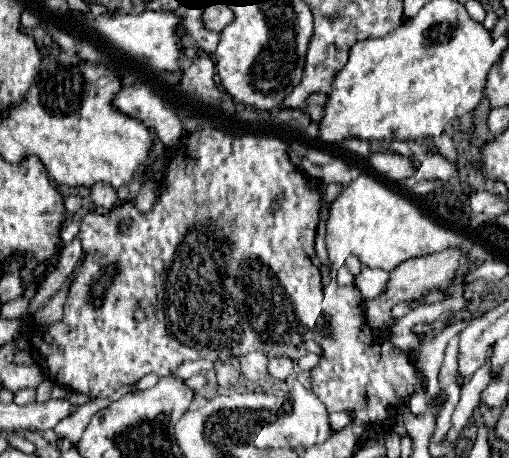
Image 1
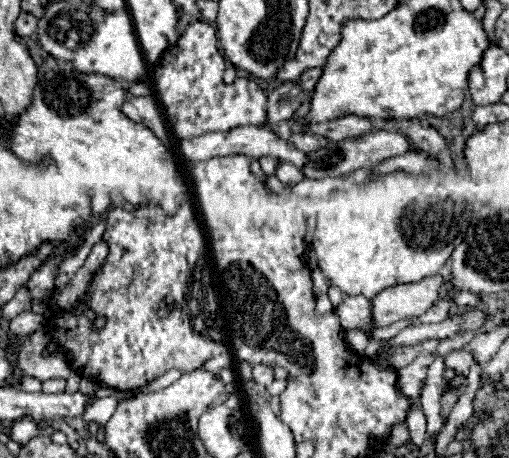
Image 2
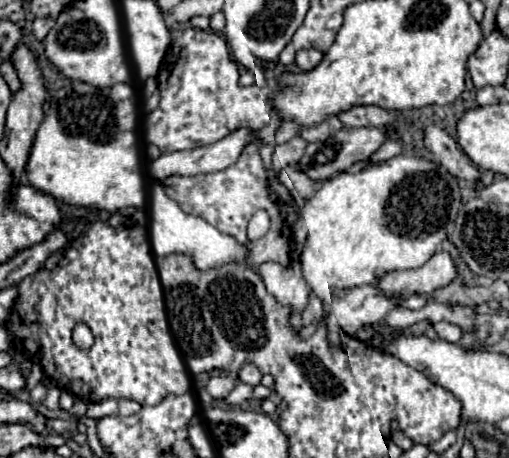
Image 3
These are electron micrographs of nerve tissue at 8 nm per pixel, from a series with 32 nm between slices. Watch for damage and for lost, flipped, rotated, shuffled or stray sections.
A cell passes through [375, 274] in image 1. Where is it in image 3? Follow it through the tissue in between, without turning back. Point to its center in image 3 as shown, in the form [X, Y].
[350, 308]

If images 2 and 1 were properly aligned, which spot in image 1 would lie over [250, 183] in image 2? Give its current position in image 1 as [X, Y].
[283, 166]

